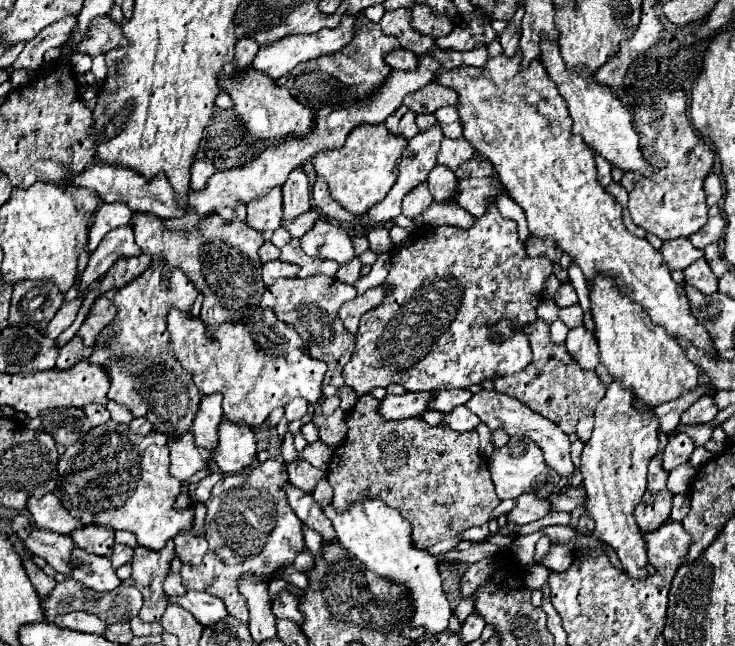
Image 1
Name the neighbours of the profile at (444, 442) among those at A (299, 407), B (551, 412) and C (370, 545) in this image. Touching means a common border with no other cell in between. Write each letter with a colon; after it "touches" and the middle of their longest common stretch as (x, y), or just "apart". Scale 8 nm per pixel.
A: apart
B: apart
C: touches (386, 505)

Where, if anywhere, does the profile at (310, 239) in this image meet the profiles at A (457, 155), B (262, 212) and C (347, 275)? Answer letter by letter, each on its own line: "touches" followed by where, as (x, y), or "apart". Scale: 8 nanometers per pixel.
A: apart
B: apart
C: touches (349, 261)

